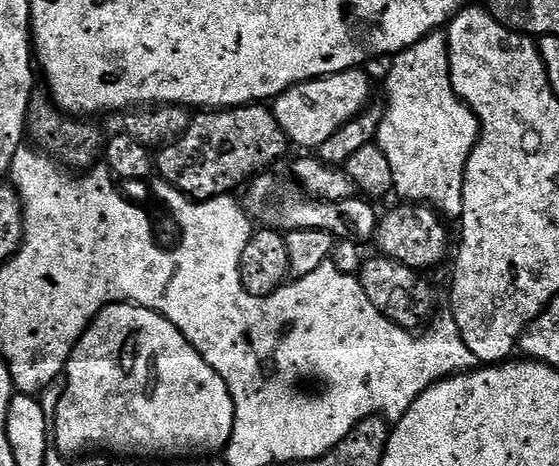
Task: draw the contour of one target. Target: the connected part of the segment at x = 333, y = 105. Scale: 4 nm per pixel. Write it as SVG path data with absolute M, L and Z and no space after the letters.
M359 68L357 70L345 70L339 74L329 74L326 78L313 78L288 88L283 94L273 99L272 109L274 115L276 120L280 120L280 128L284 128L287 139L293 145L295 142L296 145L303 146L306 149L303 151L317 151L318 147L324 144L324 140L328 140L328 136L332 136L344 123L362 113L371 101L370 78L365 74L366 72L365 69Z

